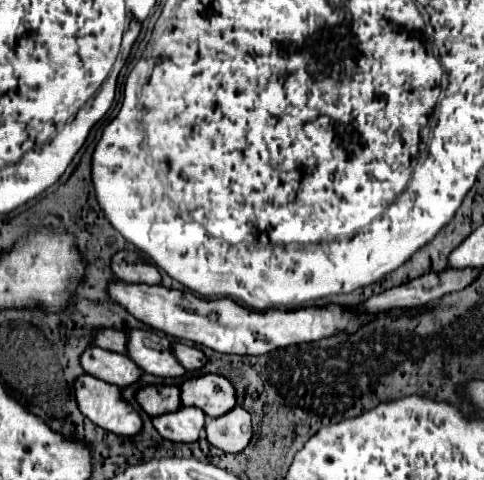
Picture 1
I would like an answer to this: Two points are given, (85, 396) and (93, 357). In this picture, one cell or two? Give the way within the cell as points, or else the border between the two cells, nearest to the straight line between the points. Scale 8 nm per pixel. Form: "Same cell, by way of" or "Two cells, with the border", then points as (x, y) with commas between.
Two cells, with the border (85, 373), (88, 373), (90, 376), (95, 376), (100, 380), (104, 380), (104, 382), (114, 384), (114, 386), (120, 387), (121, 389)

